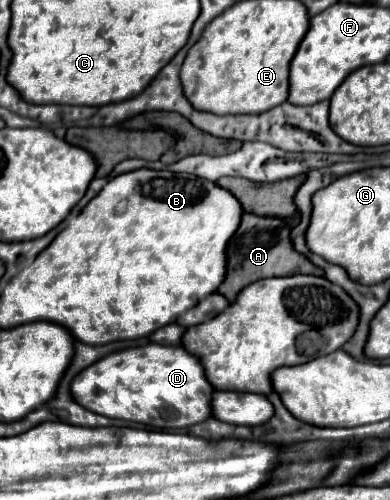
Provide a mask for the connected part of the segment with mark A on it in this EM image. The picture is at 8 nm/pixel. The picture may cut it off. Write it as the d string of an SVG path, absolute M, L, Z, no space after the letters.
M242 214L240 226L228 242L226 248L226 276L218 286L218 294L222 294L228 302L232 302L246 284L252 284L260 278L270 276L294 276L294 274L314 274L322 276L322 270L310 264L302 254L296 254L290 244L290 228L280 218L262 218L254 214Z

